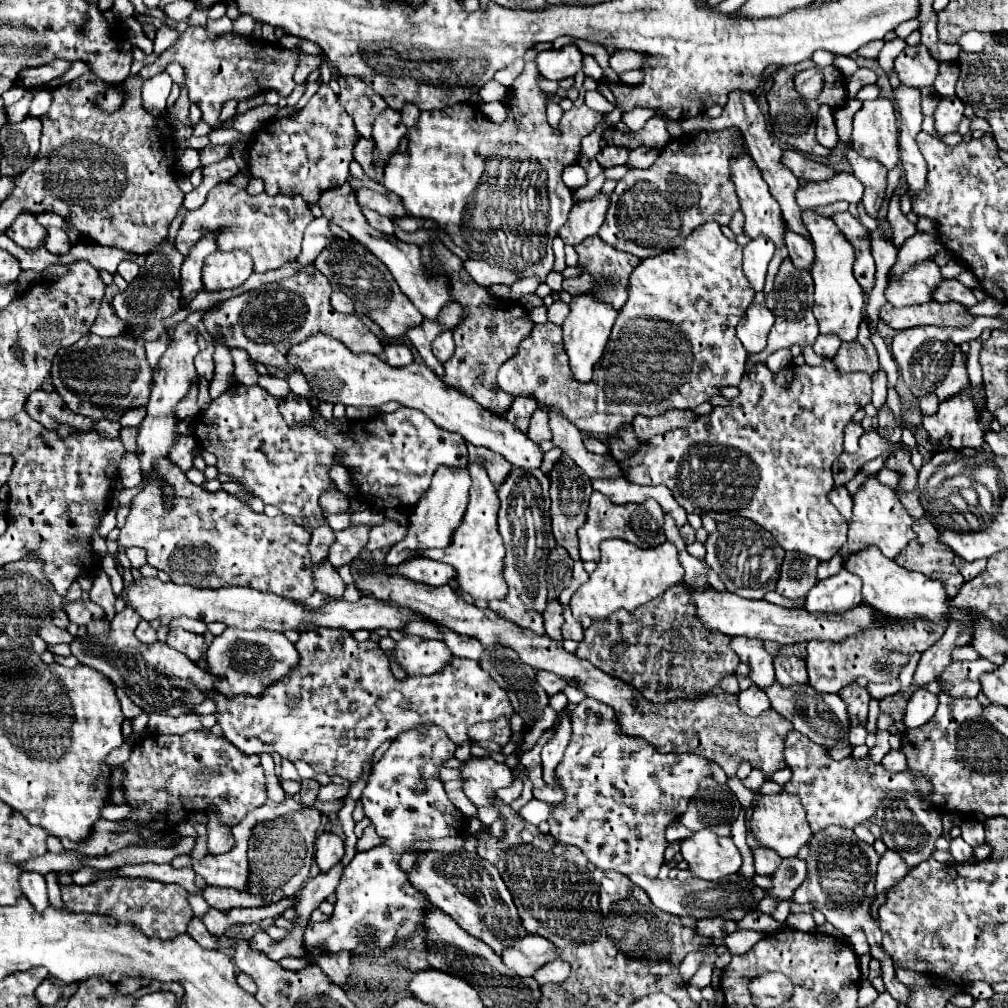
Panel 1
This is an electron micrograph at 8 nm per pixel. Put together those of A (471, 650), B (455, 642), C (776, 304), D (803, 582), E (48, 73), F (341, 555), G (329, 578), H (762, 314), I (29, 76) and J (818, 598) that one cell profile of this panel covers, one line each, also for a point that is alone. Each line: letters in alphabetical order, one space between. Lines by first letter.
A B
C
D
E I
F
G
H
J

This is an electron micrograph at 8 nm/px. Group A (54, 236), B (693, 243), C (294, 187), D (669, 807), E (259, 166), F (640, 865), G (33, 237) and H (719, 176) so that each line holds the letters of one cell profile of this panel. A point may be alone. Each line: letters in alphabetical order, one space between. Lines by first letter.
A
B
C E
D F
G
H

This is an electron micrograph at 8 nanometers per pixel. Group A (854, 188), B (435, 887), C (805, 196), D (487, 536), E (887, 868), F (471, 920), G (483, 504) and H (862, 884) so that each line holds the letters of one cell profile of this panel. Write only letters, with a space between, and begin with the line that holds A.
A C
B F
D G
E
H

